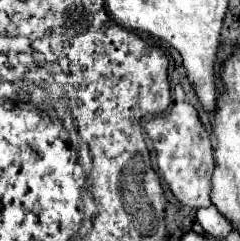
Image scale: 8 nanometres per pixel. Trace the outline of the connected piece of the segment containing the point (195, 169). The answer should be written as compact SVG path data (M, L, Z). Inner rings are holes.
M177 101L169 113L157 115L145 125L147 135L157 151L157 167L161 179L171 193L187 207L201 209L211 205L211 173L213 173L213 145L207 129L199 121L197 109L189 101Z

